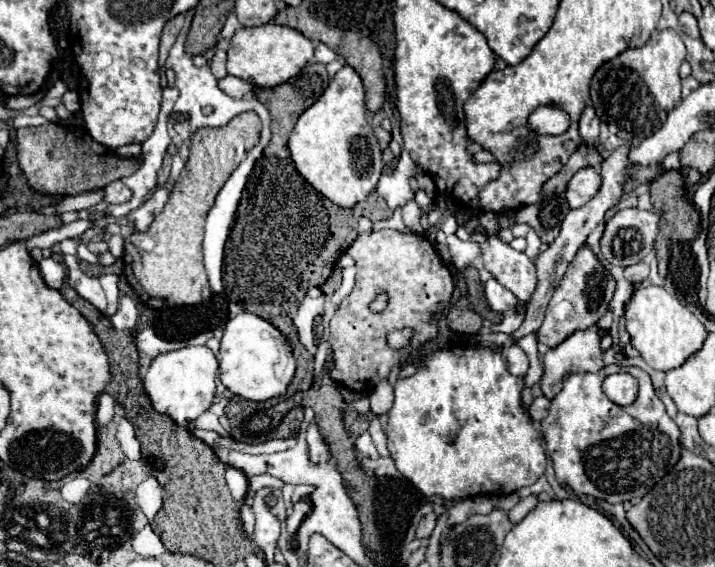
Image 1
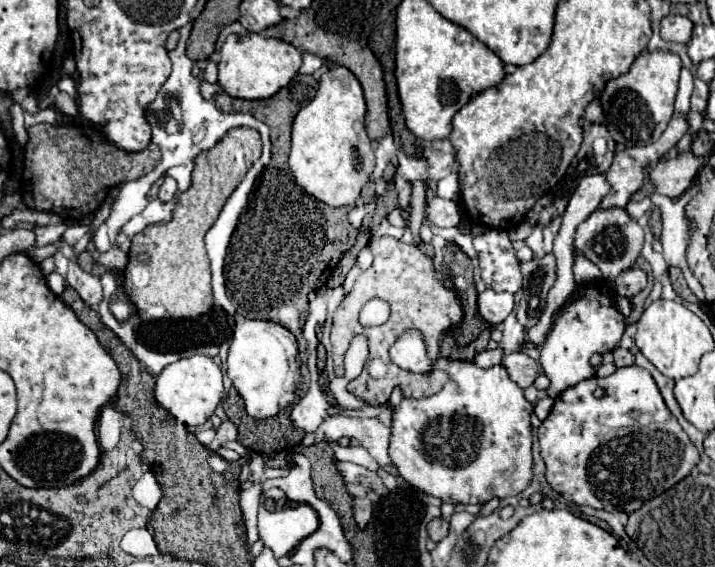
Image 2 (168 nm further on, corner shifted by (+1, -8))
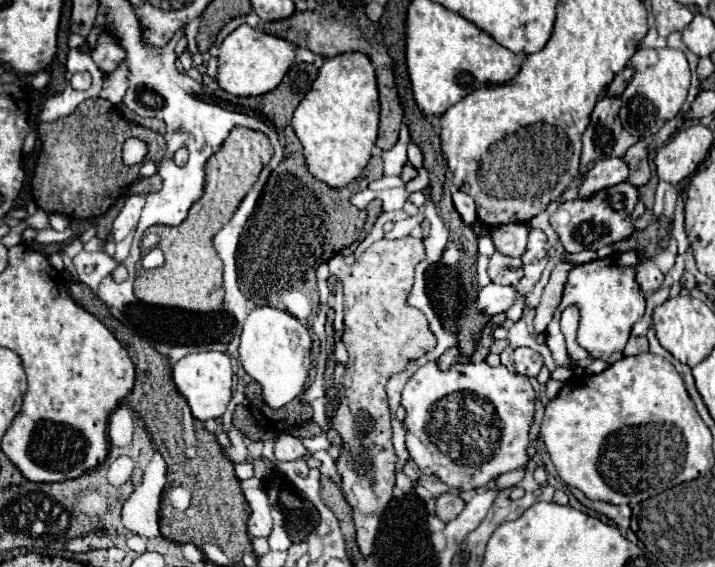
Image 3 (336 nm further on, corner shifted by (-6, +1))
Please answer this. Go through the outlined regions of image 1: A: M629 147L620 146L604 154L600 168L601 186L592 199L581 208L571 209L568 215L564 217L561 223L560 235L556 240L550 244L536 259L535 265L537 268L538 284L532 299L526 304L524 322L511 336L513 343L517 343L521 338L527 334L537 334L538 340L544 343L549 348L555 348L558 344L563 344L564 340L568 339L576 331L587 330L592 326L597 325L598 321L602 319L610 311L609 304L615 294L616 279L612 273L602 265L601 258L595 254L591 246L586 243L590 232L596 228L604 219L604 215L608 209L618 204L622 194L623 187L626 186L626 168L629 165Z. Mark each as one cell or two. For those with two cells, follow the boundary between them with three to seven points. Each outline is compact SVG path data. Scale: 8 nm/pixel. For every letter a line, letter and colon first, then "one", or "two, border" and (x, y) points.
A: two, border (585, 243), (575, 251), (563, 275), (557, 281), (545, 307), (541, 326), (537, 333)

